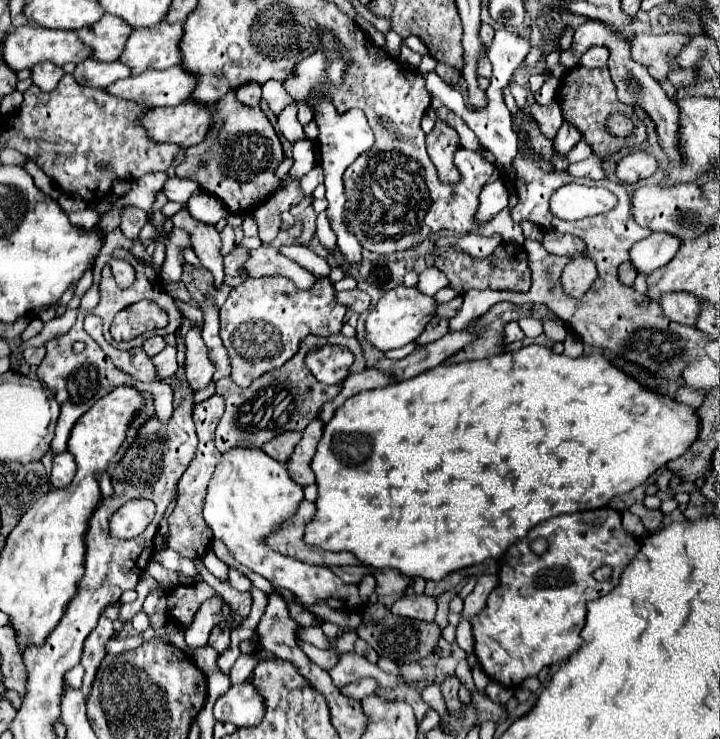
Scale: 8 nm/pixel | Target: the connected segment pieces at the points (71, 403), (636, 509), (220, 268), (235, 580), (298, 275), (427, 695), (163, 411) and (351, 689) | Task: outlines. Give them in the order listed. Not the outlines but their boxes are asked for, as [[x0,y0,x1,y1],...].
[[37,309,135,454],[629,504,663,536],[173,210,225,290],[229,570,251,592],[241,246,315,288],[421,684,447,722],[133,380,173,422],[341,678,377,700]]

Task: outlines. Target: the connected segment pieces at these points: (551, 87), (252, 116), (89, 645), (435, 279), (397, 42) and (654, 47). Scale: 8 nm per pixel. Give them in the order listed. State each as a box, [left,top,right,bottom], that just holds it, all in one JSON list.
[[541,76,560,104],[175,94,285,213],[81,616,115,694],[417,266,449,296],[386,31,402,59],[631,34,691,82]]

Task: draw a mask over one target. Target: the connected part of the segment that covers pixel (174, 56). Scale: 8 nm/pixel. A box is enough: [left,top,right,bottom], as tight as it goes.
[119,22,183,74]

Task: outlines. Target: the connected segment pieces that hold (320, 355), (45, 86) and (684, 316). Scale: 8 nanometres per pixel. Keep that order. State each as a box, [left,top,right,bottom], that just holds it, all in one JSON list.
[[305,344,353,384],[31,62,65,92],[659,292,699,326]]

